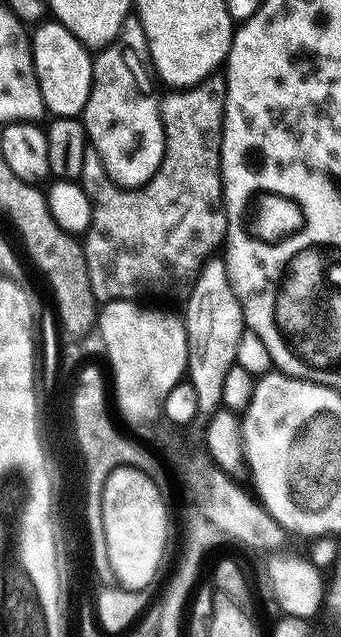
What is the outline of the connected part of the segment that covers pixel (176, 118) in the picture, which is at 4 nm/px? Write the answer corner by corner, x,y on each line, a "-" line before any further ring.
213,73
207,79
192,87
183,89
172,89
167,92
168,96
160,99
160,116
164,126
164,156
154,173
150,182
145,183
142,187
126,188
117,187
112,179
106,173
98,153
90,146
86,149
86,157
82,161
82,173
79,177
79,184
84,188
86,197
90,197
92,202
92,220
88,230
82,236
82,246
84,256
86,257
86,269
90,277
90,289
94,297
101,304
112,302
115,299
129,299
140,301
143,295
165,295
168,299
183,300
191,291
192,286
204,267
204,263
213,258
221,250
226,234
226,224
224,222
224,208
222,200
224,198
224,189
220,186
220,134
224,128
224,106
226,105
226,85
224,84
223,74

